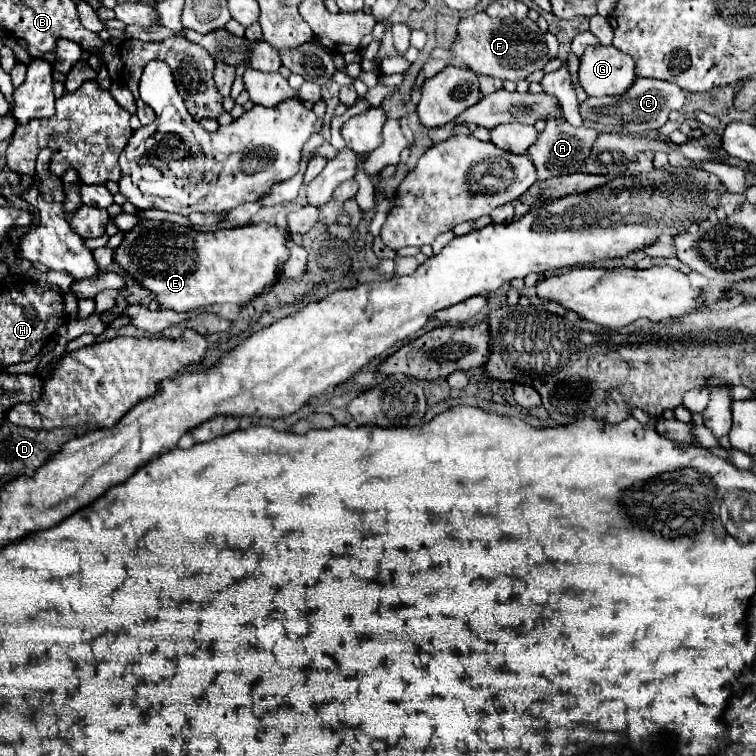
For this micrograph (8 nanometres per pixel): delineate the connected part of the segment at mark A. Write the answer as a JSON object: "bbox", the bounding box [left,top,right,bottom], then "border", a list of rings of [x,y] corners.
{"bbox":[528,117,598,179],"border":[[[548,117],[546,127],[538,133],[536,143],[528,149],[532,161],[536,163],[538,179],[548,179],[556,175],[570,175],[572,169],[582,167],[582,159],[586,159],[592,151],[592,145],[596,141],[598,133],[588,127],[572,127],[566,119]]]}

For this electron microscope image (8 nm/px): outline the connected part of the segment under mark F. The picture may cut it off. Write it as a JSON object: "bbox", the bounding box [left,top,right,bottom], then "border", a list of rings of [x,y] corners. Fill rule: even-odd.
{"bbox":[432,13,558,81],"border":[[[474,13],[464,17],[458,25],[460,41],[454,43],[452,51],[436,49],[432,57],[436,59],[462,59],[478,75],[490,75],[508,81],[522,81],[528,73],[540,71],[558,51],[558,39],[552,33],[542,33],[538,25],[530,19],[494,19],[486,13]]]}

